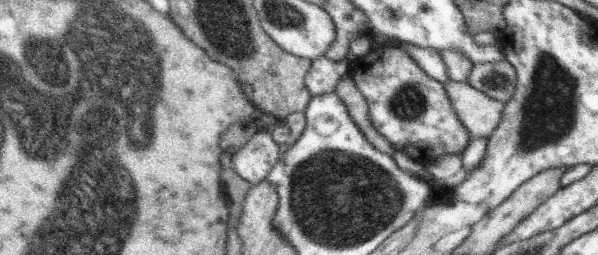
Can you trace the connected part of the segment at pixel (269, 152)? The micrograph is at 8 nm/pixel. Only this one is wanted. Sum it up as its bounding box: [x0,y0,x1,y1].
[232,130,284,186]

